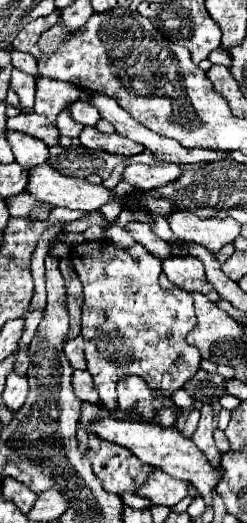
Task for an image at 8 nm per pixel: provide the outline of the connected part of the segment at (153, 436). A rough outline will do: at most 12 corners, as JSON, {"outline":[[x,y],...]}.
{"outline":[[114,418],[86,432],[198,488],[206,506],[222,478],[176,428]]}

